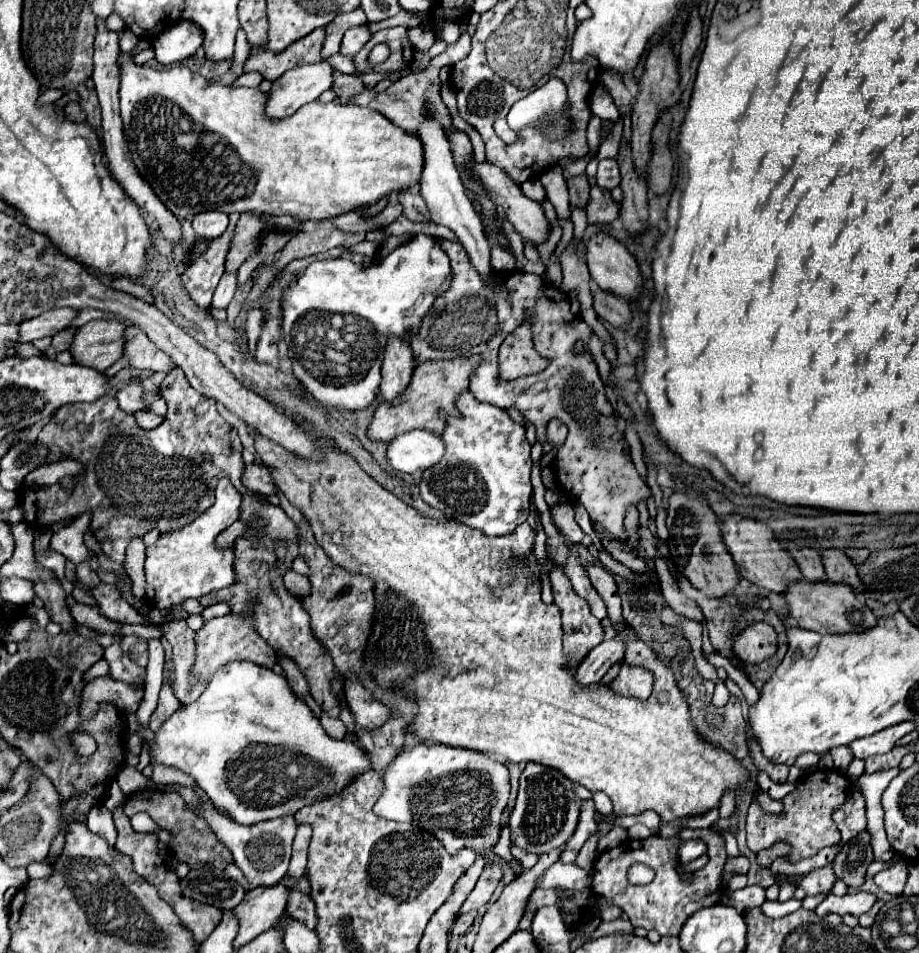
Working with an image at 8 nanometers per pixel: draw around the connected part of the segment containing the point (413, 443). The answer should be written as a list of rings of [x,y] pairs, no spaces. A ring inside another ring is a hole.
[[[413,430],[409,434],[399,434],[385,444],[385,458],[391,468],[403,474],[417,474],[441,460],[445,446],[441,446],[441,436],[427,430]]]

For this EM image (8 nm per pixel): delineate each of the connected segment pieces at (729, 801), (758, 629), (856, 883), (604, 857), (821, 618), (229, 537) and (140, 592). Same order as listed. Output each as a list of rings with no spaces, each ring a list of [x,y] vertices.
[[[725,794],[725,798],[721,800],[719,816],[721,818],[731,818],[733,814],[735,814],[735,796],[733,794]]]
[[[755,622],[735,636],[735,654],[747,662],[757,664],[775,654],[777,634],[767,622]]]
[[[863,832],[841,848],[841,852],[833,862],[833,872],[849,888],[859,888],[865,882],[865,872],[871,862],[873,862],[871,838],[869,832]]]
[[[693,830],[693,838],[703,840],[707,844],[707,856],[709,856],[709,862],[701,870],[695,870],[695,878],[683,880],[683,874],[677,870],[677,866],[679,866],[677,846],[671,840],[661,838],[661,836],[651,836],[647,840],[637,840],[635,862],[647,864],[655,872],[653,882],[649,882],[645,886],[629,888],[629,880],[627,880],[629,842],[623,842],[599,856],[599,860],[595,862],[595,868],[593,868],[591,890],[595,890],[595,894],[599,898],[603,898],[607,904],[619,906],[629,916],[629,920],[635,928],[641,926],[645,930],[657,930],[661,936],[677,936],[687,914],[693,914],[695,910],[701,910],[705,906],[719,904],[723,900],[723,892],[725,892],[725,886],[721,880],[723,866],[727,860],[723,836],[713,830],[697,830],[697,832]]]
[[[807,580],[789,586],[785,594],[789,602],[791,616],[799,622],[799,628],[819,632],[819,634],[849,634],[849,632],[865,632],[877,624],[875,614],[865,602],[859,602],[849,590],[849,586],[829,584],[811,584]]]
[[[237,520],[217,536],[216,544],[219,547],[230,546],[241,534],[247,534],[247,530],[249,530],[249,524],[245,524],[243,520]]]
[[[133,538],[127,546],[127,554],[125,554],[125,560],[123,560],[123,570],[133,580],[132,592],[137,600],[145,600],[143,560],[145,560],[145,544],[143,544],[141,538]]]

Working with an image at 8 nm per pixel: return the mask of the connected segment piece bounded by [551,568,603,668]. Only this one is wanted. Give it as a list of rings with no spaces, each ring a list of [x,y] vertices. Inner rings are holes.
[[[555,568],[551,572],[551,584],[553,584],[553,596],[555,596],[555,604],[561,608],[561,618],[563,618],[563,650],[567,656],[567,666],[575,668],[579,666],[585,656],[603,640],[603,626],[601,622],[591,614],[589,604],[575,594],[569,578],[563,574],[563,568]]]

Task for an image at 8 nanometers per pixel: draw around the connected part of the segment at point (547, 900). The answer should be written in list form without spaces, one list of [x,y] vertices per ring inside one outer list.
[[[537,888],[537,890],[531,894],[529,902],[527,902],[527,908],[525,908],[525,914],[523,914],[523,918],[521,918],[519,928],[521,928],[521,930],[529,930],[529,928],[531,928],[531,920],[533,920],[533,916],[535,916],[535,912],[537,912],[541,906],[557,904],[557,900],[559,900],[559,896],[555,894],[555,890]]]

